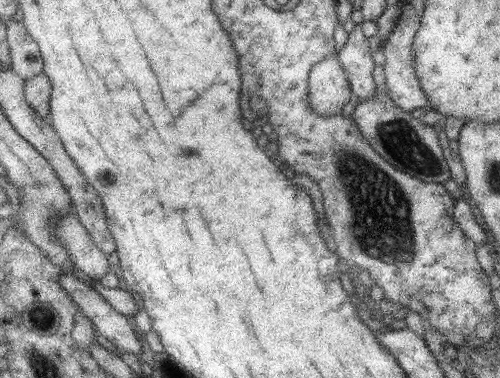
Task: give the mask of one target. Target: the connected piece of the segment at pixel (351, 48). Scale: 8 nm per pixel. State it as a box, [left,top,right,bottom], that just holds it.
[335,23,376,100]

